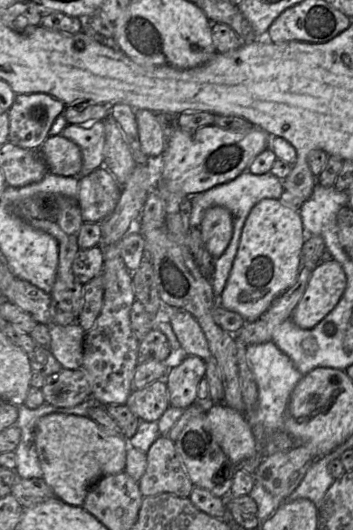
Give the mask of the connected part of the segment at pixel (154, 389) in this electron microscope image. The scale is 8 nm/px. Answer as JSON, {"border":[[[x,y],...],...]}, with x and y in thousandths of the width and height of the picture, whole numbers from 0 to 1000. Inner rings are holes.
{"border":[[[473,711],[442,717],[422,726],[377,736],[354,764],[402,794],[448,794],[482,766]]]}

